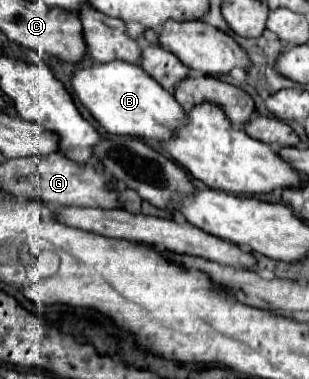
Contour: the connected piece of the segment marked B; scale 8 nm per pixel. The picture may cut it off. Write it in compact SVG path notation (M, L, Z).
M112 60L106 64L76 68L70 82L78 100L110 134L166 140L168 134L172 134L172 130L182 124L182 120L186 120L186 110L138 64Z

